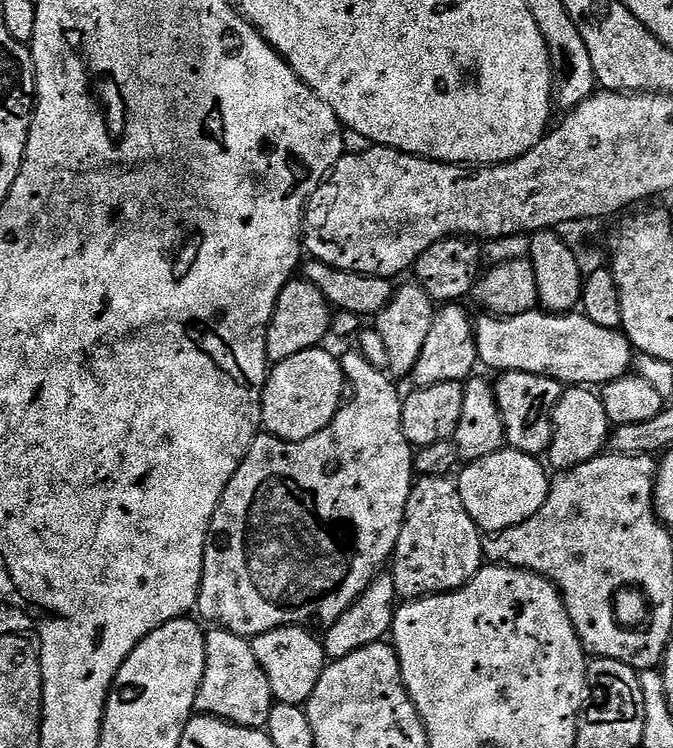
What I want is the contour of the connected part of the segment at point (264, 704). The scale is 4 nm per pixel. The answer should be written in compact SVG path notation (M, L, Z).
M213 627L205 635L206 642L206 670L202 674L202 686L198 690L196 712L206 716L216 716L219 720L229 720L243 728L263 729L270 718L273 706L270 682L266 682L266 674L262 666L258 666L258 658L254 658L251 643L245 637L226 631L225 628Z

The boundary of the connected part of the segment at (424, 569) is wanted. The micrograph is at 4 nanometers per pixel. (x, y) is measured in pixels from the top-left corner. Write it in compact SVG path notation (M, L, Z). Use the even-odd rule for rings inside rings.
M421 476L412 485L412 493L406 506L402 530L398 534L396 549L392 551L390 571L394 578L396 595L401 601L420 600L424 596L437 596L453 592L474 578L485 567L484 536L480 528L466 514L462 506L462 494L456 488L456 480L448 476Z

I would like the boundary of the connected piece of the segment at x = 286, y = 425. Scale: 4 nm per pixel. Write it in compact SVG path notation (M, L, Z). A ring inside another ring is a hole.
M317 346L307 348L298 354L290 354L290 358L277 360L271 365L268 380L264 383L264 397L260 419L262 428L269 436L276 436L280 440L302 442L324 427L336 417L336 411L342 407L342 390L345 386L344 369L341 361L336 360L327 352L327 347Z

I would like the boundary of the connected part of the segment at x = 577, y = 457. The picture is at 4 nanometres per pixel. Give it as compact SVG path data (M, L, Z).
M588 386L565 387L552 415L552 441L546 453L547 463L556 470L582 466L584 462L601 455L609 440L610 425L606 418L606 406L602 406L599 395Z

